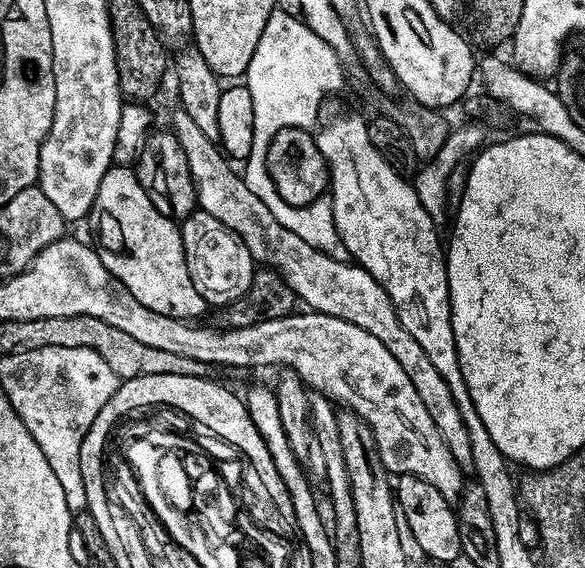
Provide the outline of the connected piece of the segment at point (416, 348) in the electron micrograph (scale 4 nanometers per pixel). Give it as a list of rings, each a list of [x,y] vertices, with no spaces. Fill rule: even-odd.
[[[174,111],[171,131],[177,137],[179,146],[183,146],[183,154],[187,154],[187,166],[191,168],[191,178],[197,187],[197,208],[211,214],[211,218],[219,218],[223,226],[227,226],[240,238],[243,246],[251,254],[258,265],[271,268],[284,278],[287,286],[291,286],[294,297],[301,300],[306,309],[322,312],[335,318],[343,318],[355,326],[363,326],[367,334],[375,334],[391,354],[395,354],[395,362],[407,370],[407,378],[415,382],[415,391],[423,398],[423,406],[427,406],[427,414],[431,414],[431,422],[439,426],[439,434],[443,434],[443,442],[451,450],[455,462],[461,469],[473,467],[471,456],[471,438],[467,438],[467,426],[463,426],[463,418],[459,414],[459,406],[455,406],[455,398],[451,398],[451,390],[447,382],[443,382],[443,374],[431,366],[431,358],[423,354],[423,346],[403,330],[399,318],[395,314],[395,306],[383,288],[367,274],[359,265],[348,259],[336,260],[327,253],[313,248],[311,242],[303,242],[295,230],[287,230],[263,206],[256,194],[247,190],[247,182],[240,171],[237,172],[227,159],[226,153],[195,122],[191,122],[186,112]]]

